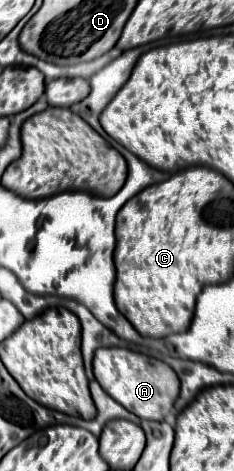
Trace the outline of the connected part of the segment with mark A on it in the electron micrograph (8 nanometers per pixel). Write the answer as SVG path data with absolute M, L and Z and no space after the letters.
M128 348L96 350L94 376L116 402L120 402L126 410L134 412L138 418L146 420L164 420L174 410L174 402L180 394L180 380L166 362Z

